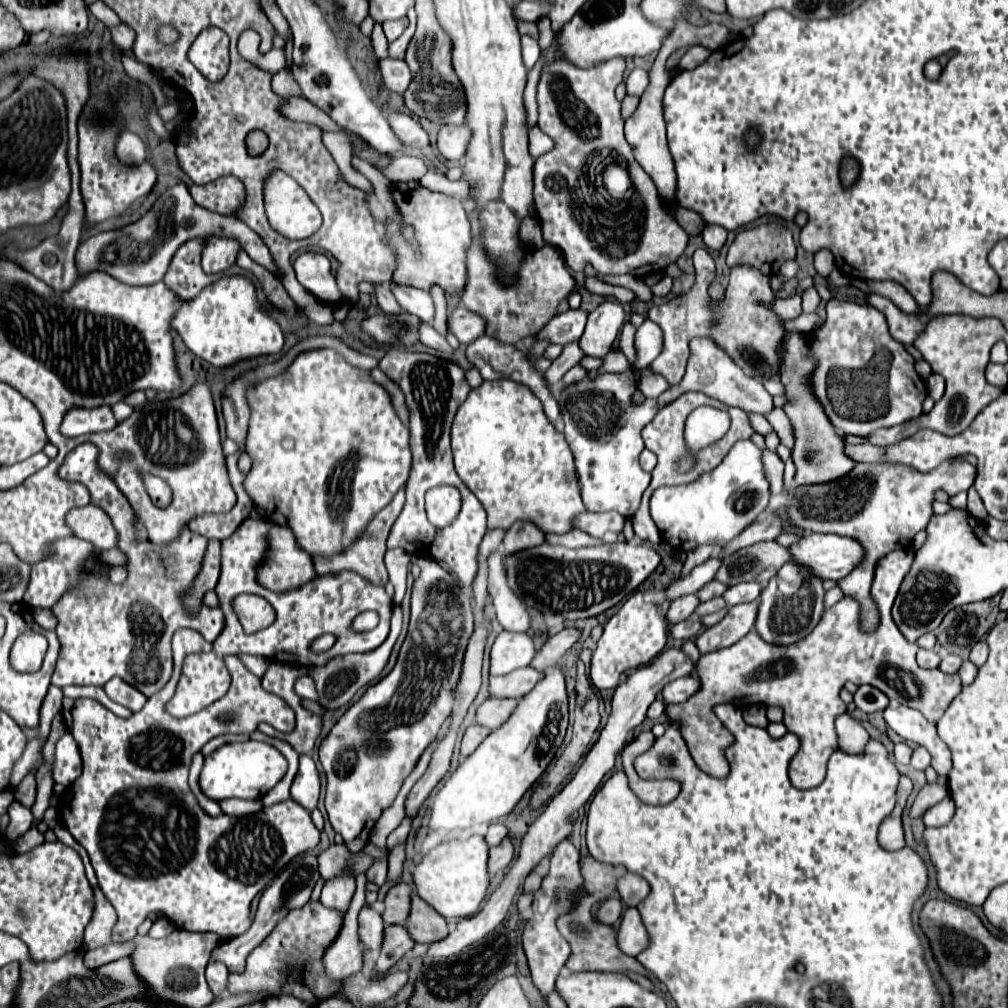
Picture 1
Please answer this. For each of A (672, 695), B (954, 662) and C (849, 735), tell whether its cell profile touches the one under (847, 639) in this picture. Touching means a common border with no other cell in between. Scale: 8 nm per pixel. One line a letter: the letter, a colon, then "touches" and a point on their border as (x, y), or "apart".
A: touches (687, 699)
B: touches (946, 672)
C: touches (835, 729)

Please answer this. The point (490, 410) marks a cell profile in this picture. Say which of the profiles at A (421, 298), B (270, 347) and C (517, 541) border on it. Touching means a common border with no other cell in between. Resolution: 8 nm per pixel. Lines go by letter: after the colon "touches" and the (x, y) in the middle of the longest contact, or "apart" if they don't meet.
A: apart
B: apart
C: touches (530, 521)

